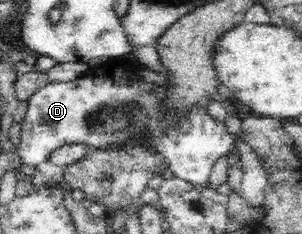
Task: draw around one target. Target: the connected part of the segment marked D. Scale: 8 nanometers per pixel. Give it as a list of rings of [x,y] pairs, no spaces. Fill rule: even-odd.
[[[113,57],[110,60],[107,60],[106,66],[101,65],[100,67],[90,68],[84,76],[77,77],[76,80],[70,81],[53,81],[51,84],[40,88],[38,92],[35,92],[32,95],[32,98],[28,100],[28,107],[25,113],[25,117],[21,122],[21,137],[18,144],[18,156],[20,156],[20,164],[39,167],[39,165],[48,158],[49,154],[52,154],[56,148],[60,146],[70,145],[70,144],[84,144],[93,150],[113,150],[113,149],[122,149],[127,148],[130,144],[142,144],[148,149],[152,155],[157,156],[157,158],[162,159],[162,162],[165,166],[165,172],[172,176],[177,176],[178,178],[187,180],[196,186],[203,186],[204,188],[210,188],[210,171],[214,162],[220,160],[222,156],[229,157],[231,154],[235,153],[236,143],[239,141],[239,137],[230,134],[228,132],[228,126],[224,123],[224,120],[215,120],[210,115],[210,112],[196,103],[185,111],[168,111],[166,106],[166,100],[168,99],[168,87],[164,87],[165,83],[156,83],[155,81],[144,80],[139,77],[140,70],[144,70],[144,66],[140,62],[126,62],[122,57]]]

